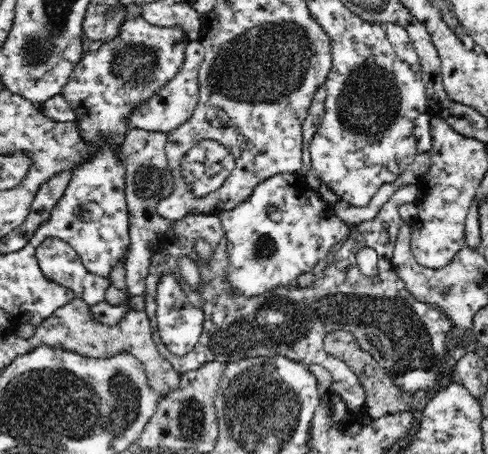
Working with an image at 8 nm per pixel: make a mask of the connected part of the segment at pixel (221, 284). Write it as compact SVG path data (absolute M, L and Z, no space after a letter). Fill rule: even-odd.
M419 185L402 186L402 188L394 192L389 201L386 201L380 207L378 214L372 220L352 227L349 235L339 249L338 255L330 258L327 261L327 266L322 268L324 276L315 279L315 282L310 286L304 288L300 286L279 286L278 288L254 296L254 298L247 298L242 294L234 293L232 287L230 287L230 283L228 283L228 275L226 275L226 270L228 270L227 240L218 214L188 214L188 216L174 221L172 232L168 232L168 236L161 238L157 244L157 248L151 258L149 273L145 280L146 290L143 295L146 302L145 314L148 316L153 328L152 341L156 349L159 350L159 353L166 361L172 364L172 367L178 373L199 370L204 364L213 361L226 364L238 362L244 360L244 358L267 356L283 356L284 358L292 359L294 362L301 362L301 364L306 366L318 364L326 368L328 373L333 377L330 390L342 397L348 412L351 412L354 416L359 416L365 403L364 387L358 381L356 374L345 362L328 354L324 347L325 338L330 332L347 331L355 337L360 349L370 353L372 358L379 362L379 366L384 370L384 373L402 391L414 395L419 390L426 391L438 388L438 382L440 382L440 377L442 376L440 369L445 364L443 362L444 355L446 354L445 340L452 334L452 328L454 327L452 327L450 319L440 313L440 309L436 305L422 303L411 295L411 292L406 288L404 281L400 280L391 263L400 225L405 223L400 216L398 207L404 203L414 203L419 192ZM198 239L208 241L214 247L214 254L212 254L212 258L210 258L208 264L199 264L199 274L201 274L205 285L202 285L199 291L191 290L189 286L185 287L188 289L186 295L188 295L190 303L195 308L202 309L202 313L204 313L204 332L201 334L199 344L188 352L188 354L176 356L166 348L157 330L157 284L164 273L172 276L178 275L178 260L182 256L187 256L197 261L194 243ZM366 247L373 248L377 252L378 274L375 277L368 277L360 273L360 269L358 269L357 252ZM374 336L379 338L379 342L381 342L382 348L380 350L370 345L370 338L374 338Z

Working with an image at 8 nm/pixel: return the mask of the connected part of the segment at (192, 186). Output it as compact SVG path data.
M200 140L179 162L188 190L193 198L215 191L235 167L230 149L214 140Z

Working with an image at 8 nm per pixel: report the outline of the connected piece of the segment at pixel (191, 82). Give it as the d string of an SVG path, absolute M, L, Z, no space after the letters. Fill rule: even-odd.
M190 41L185 48L185 60L180 71L167 82L144 105L140 105L132 114L128 114L128 128L140 128L147 131L172 132L182 126L194 112L199 102L199 84L197 74L205 57L205 49L199 41Z

